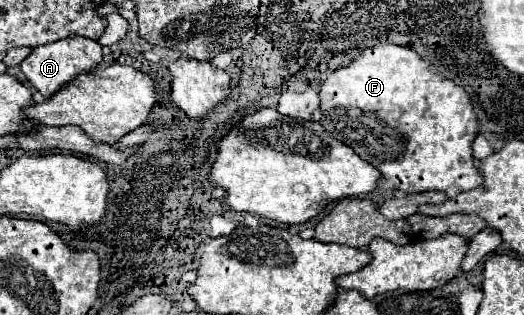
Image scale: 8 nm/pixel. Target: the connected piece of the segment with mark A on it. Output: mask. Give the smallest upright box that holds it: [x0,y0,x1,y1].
[20,37,102,99]

